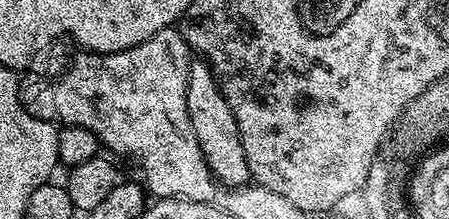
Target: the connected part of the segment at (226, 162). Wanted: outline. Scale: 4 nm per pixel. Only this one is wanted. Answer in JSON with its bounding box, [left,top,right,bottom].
[187,60,250,188]

